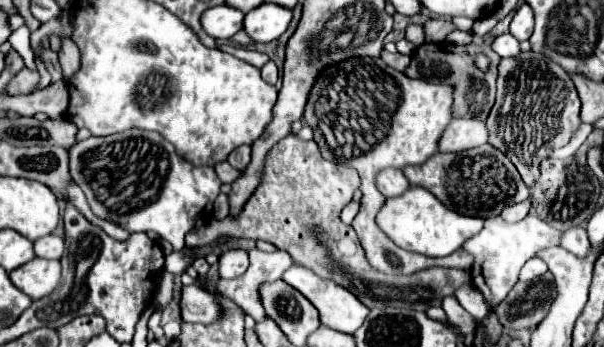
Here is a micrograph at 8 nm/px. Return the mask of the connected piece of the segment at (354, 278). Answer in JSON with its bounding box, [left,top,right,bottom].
[185,134,471,310]

